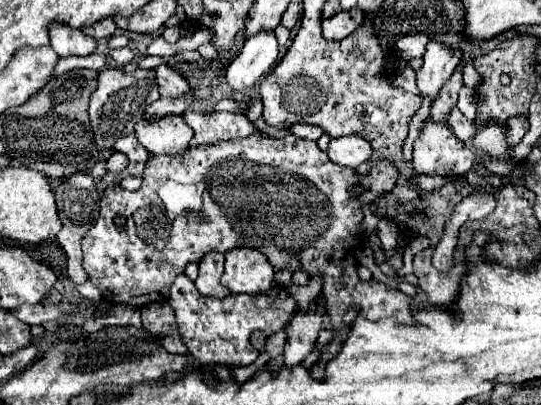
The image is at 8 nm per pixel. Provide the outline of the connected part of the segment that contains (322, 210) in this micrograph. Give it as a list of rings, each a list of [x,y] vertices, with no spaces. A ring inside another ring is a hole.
[[[287,135],[281,139],[263,139],[263,137],[245,137],[231,139],[215,145],[197,145],[189,147],[181,157],[159,155],[151,157],[143,183],[137,191],[127,191],[121,185],[111,185],[99,209],[97,225],[93,225],[81,245],[83,245],[83,267],[89,273],[89,279],[95,287],[103,291],[105,301],[109,303],[127,303],[135,307],[143,307],[147,303],[165,301],[169,297],[171,283],[177,275],[187,267],[187,263],[199,263],[207,251],[227,253],[231,249],[251,245],[263,253],[273,269],[303,269],[309,273],[309,279],[321,275],[321,295],[319,299],[325,303],[325,311],[331,319],[331,331],[335,333],[333,341],[325,345],[319,361],[311,367],[311,377],[315,381],[323,379],[325,363],[331,361],[345,337],[351,331],[351,323],[345,323],[343,317],[351,307],[359,307],[359,317],[369,321],[379,321],[381,317],[391,317],[397,323],[413,325],[411,301],[405,293],[395,287],[387,287],[375,279],[361,281],[357,275],[357,259],[351,249],[351,241],[355,237],[355,249],[359,245],[357,233],[363,221],[363,209],[373,203],[377,195],[389,191],[395,185],[399,171],[389,161],[381,161],[371,169],[371,175],[361,177],[351,167],[341,167],[331,163],[331,159],[317,147],[315,141],[301,139],[295,135]],[[361,187],[359,195],[353,195],[351,189]],[[121,213],[127,217],[127,233],[119,231],[113,223],[113,217]]]

